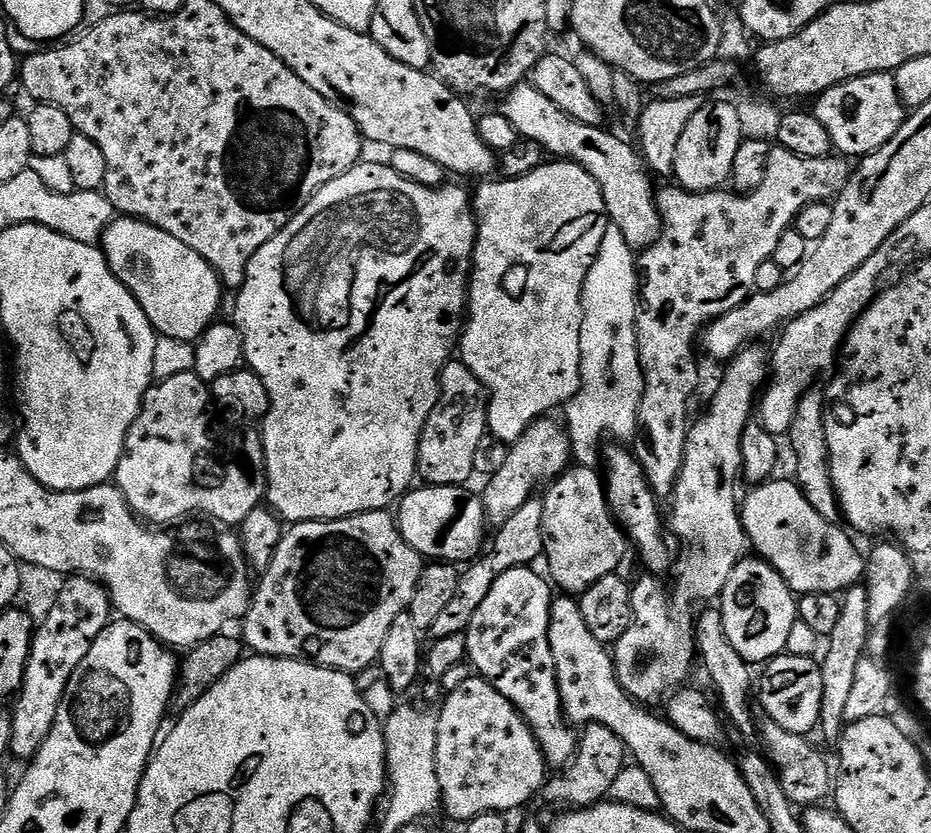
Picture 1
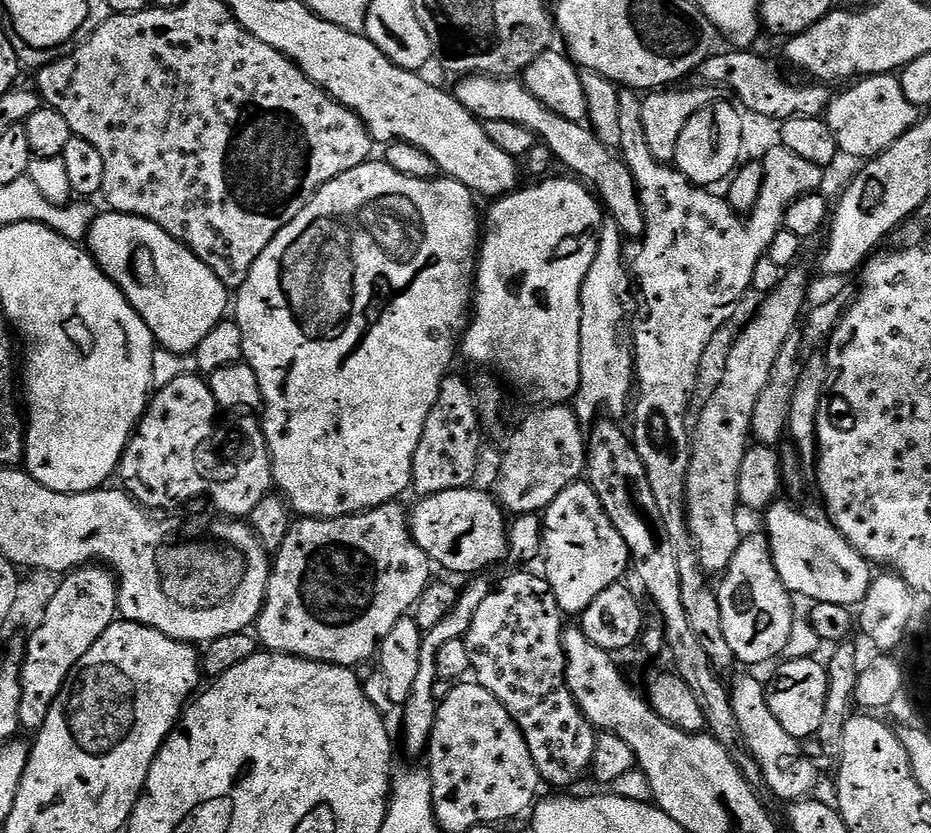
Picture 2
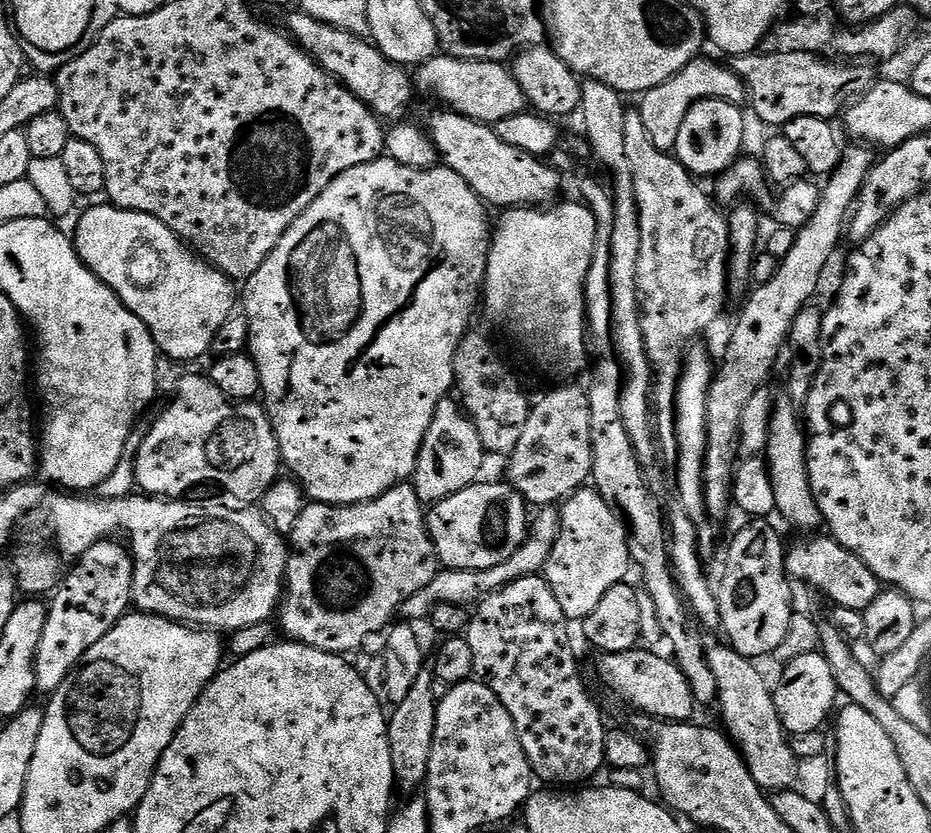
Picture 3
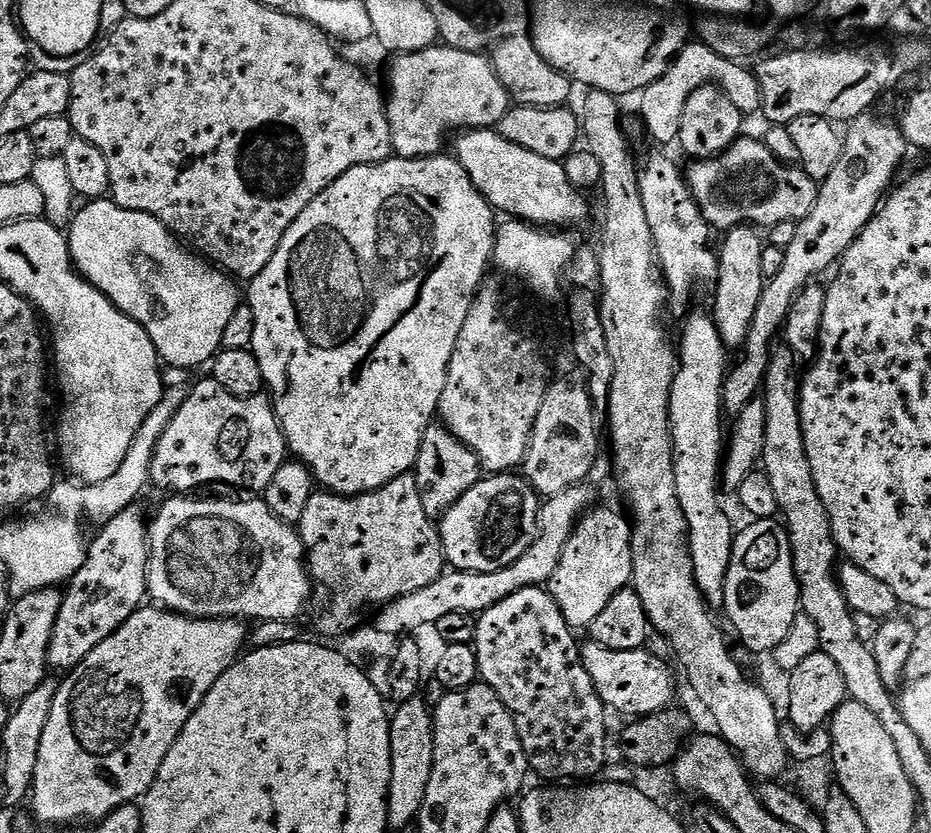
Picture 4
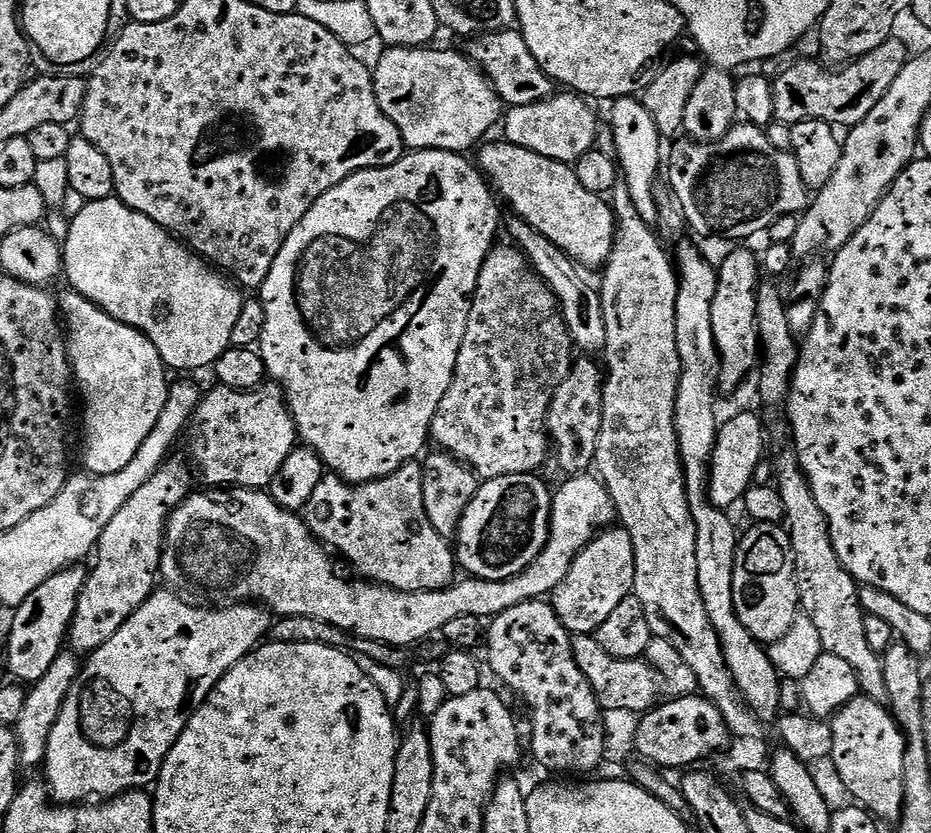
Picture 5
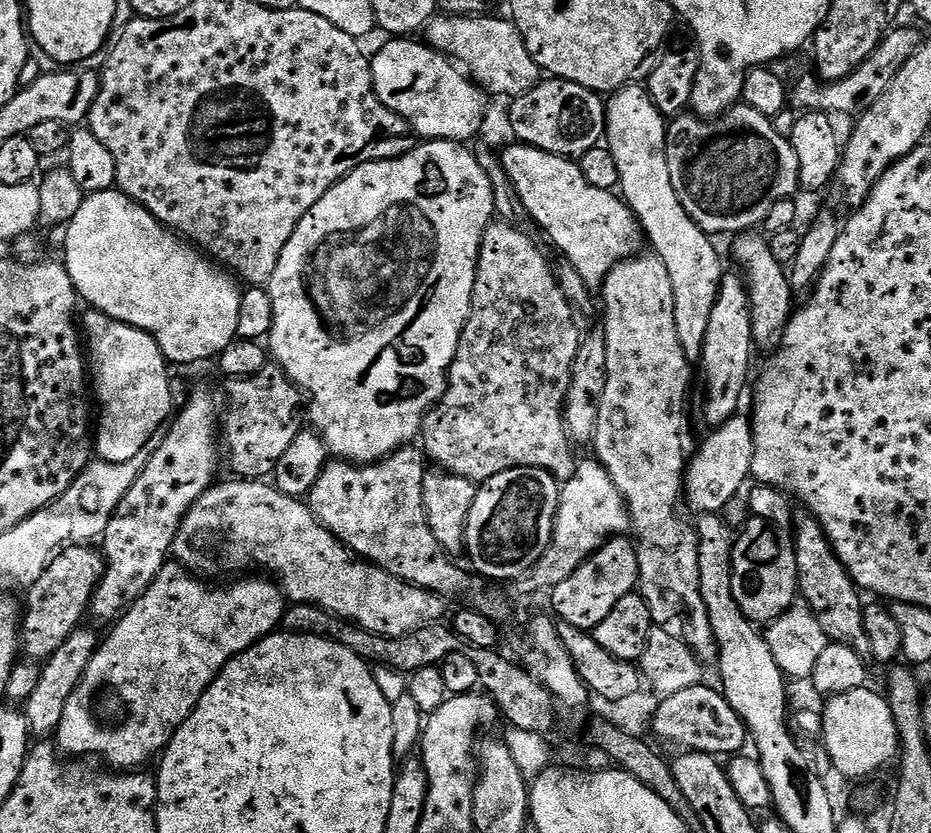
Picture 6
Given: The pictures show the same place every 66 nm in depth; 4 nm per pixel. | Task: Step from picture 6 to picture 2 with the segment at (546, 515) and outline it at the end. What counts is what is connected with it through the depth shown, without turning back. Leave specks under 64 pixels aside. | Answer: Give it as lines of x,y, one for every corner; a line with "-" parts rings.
477,486
459,488
458,490
446,490
433,496
417,499
416,509
410,512
410,527
412,537
422,546
422,550
428,559
440,564
448,572
468,572
467,574
480,574
491,566
495,560
500,559
504,552
509,551
508,524
505,509
501,507
495,495
491,491
483,492

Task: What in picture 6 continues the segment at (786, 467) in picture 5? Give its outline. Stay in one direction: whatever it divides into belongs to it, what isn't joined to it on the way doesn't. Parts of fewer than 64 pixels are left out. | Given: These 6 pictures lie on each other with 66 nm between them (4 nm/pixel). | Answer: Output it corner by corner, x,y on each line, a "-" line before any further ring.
800,510
794,516
795,532
796,582
803,603
808,605
808,608
814,614
814,618
818,618
818,626
822,626
822,630
827,634
831,643
845,644
854,649
860,656
865,658
871,657
870,638
866,638
866,626
864,625
865,605
863,603
860,604
860,596
862,597
861,589
857,588
851,574
845,570
844,563
836,556
832,543
829,542
828,535
824,532
824,525
820,523
820,519
817,516

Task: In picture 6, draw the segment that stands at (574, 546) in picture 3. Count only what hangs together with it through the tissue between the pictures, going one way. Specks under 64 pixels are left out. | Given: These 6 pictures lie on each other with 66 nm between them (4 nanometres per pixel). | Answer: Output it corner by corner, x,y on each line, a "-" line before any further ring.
628,538
609,540
586,562
582,562
582,566
578,566
578,570
574,570
574,574
570,574
566,582
558,582
558,586
551,589
551,611
570,626
591,633
592,629
598,626
598,622
603,622
610,615
610,610
614,610
614,606
622,602
622,598
637,591
639,582
640,571
635,543

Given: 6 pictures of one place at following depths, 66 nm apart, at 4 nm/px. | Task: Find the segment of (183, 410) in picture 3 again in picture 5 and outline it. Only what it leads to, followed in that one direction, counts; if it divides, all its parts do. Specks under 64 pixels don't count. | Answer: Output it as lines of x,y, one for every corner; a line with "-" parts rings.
265,382
263,384
258,385
257,388
251,388
251,390
249,390
248,392
239,392
238,390
234,390
233,388
226,388
223,386
215,386
215,387
216,388
210,389
209,392
207,389
207,391
203,393
200,404
196,407
195,417
190,424
190,433
192,432
192,456
194,459
196,459
197,464
197,465
195,464
195,467
198,469
198,472
199,472
198,467
200,467
200,472
202,475
204,475
204,480
208,484
228,484
227,486
236,486
236,485
267,486
270,483
270,481
274,478
274,474
278,474
279,468
282,467
282,462
286,462
286,454
290,454
291,452
293,452
293,450
295,450
296,447
298,447
298,437
296,435
296,423
294,422
294,418
292,417
292,412
288,408
288,399
284,397
284,389
281,388
280,385
275,382

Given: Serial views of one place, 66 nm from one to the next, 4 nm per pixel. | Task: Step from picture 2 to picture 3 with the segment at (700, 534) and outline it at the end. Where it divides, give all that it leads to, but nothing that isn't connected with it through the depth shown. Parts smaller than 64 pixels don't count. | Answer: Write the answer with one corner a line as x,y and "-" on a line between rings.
852,146
843,149
838,166
827,177
823,185
818,210
814,212
814,218
810,222
803,224
798,229
794,238
794,247
790,254
780,261
780,268
770,278
770,282
753,287
747,293
748,301
744,304
744,309
740,312
740,317
736,320
736,325
732,328
732,337
728,340
728,345
724,348
724,357
719,357
718,367
714,372
712,389
708,395
708,454
704,463
704,501
708,504
708,515
712,518
724,516
728,508
733,507
732,503
732,480
736,475
738,463
738,453
740,452
740,427
742,426
742,414
746,411
746,406
750,403
750,398
754,398
765,387
768,375
772,372
772,367
776,364
776,359
781,359
788,343
788,335
794,326
794,318
803,308
809,307
812,295
820,288
820,279
824,276
824,271
828,268
828,263
832,260
832,255
836,252
836,247
846,236
846,229
850,223
850,213
855,205
858,194
866,182
874,165
873,149
868,146

